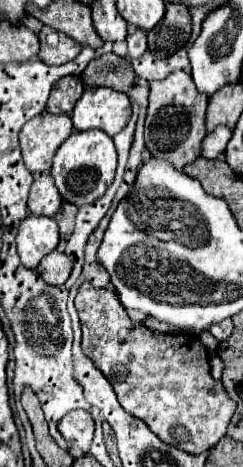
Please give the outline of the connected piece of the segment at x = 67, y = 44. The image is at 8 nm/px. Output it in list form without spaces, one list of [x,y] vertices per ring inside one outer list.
[[[43,28],[41,34],[39,34],[39,40],[41,40],[41,52],[39,52],[39,58],[45,62],[45,64],[65,64],[65,62],[71,62],[79,56],[81,52],[81,46],[65,36],[63,32],[59,32],[59,44],[55,48],[47,46],[45,42],[45,36],[51,32],[51,28]]]

